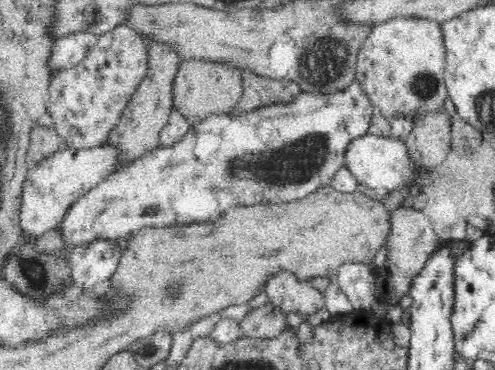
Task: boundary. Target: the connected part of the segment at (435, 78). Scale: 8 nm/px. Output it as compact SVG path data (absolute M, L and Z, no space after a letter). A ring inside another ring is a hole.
M398 17L387 22L375 24L367 41L361 45L357 55L355 78L365 92L369 92L371 103L377 107L379 114L389 122L396 118L417 119L423 111L439 111L444 107L448 96L444 71L446 67L447 48L441 24L421 17Z

